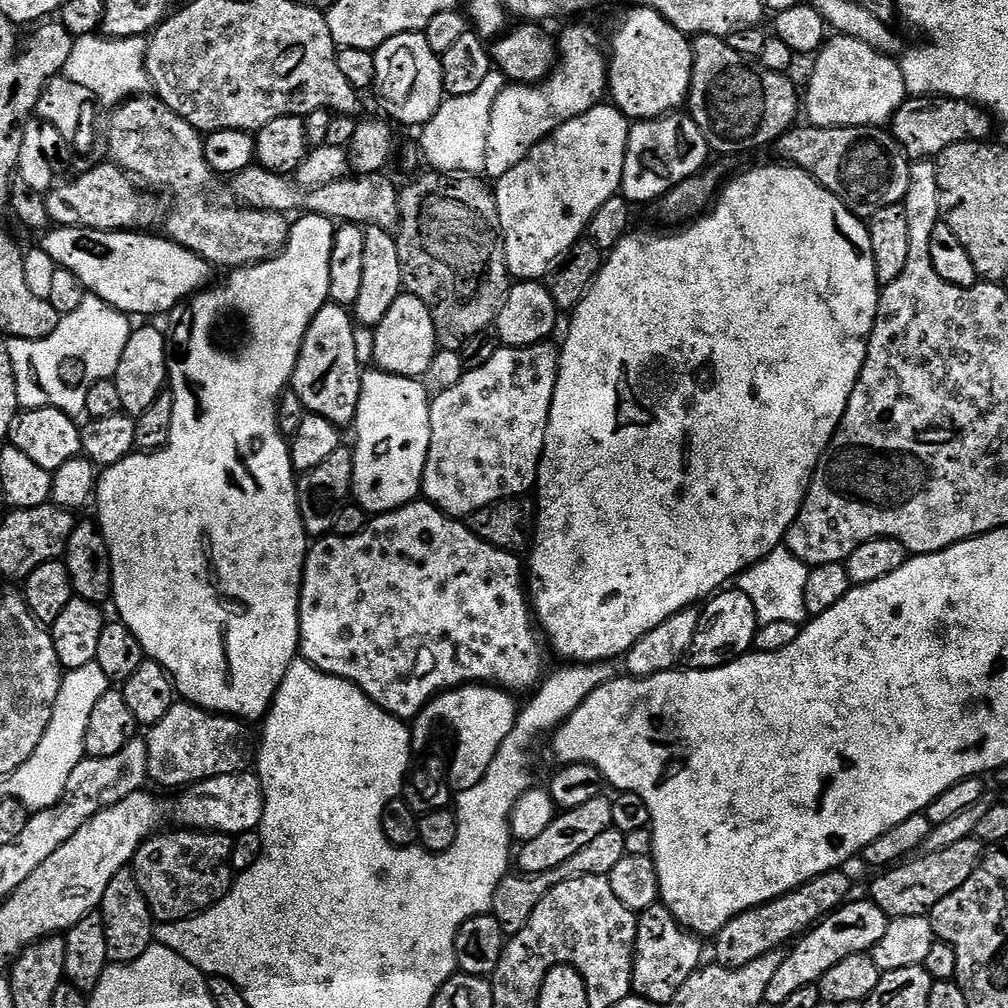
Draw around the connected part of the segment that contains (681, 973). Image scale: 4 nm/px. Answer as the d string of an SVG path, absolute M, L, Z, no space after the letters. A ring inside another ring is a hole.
M657 906L639 913L640 937L636 947L636 974L632 987L639 995L653 1000L657 1006L668 1004L687 989L692 977L701 971L705 941L695 932L683 928L672 917L669 908ZM680 992L680 993L679 993Z

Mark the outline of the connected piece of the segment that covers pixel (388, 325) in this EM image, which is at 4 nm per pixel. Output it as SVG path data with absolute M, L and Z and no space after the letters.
M411 294L399 296L375 332L379 371L389 372L392 376L413 378L422 378L428 373L438 351L438 333L436 319L422 298Z

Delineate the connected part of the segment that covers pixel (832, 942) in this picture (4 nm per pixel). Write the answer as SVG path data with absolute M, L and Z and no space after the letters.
M868 898L857 904L849 902L836 909L832 915L825 916L795 945L796 950L783 959L778 974L774 976L774 982L768 987L767 1003L783 1005L798 990L815 985L834 966L838 966L838 962L851 956L871 953L872 947L882 942L882 938L886 938L889 923L889 916Z

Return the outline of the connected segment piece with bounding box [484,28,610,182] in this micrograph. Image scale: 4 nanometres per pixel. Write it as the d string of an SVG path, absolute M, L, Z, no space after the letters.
M568 28L558 36L559 59L552 75L539 84L509 83L500 92L490 116L488 154L484 172L489 181L501 180L518 162L561 124L581 116L605 99L610 88L609 61L588 28Z

